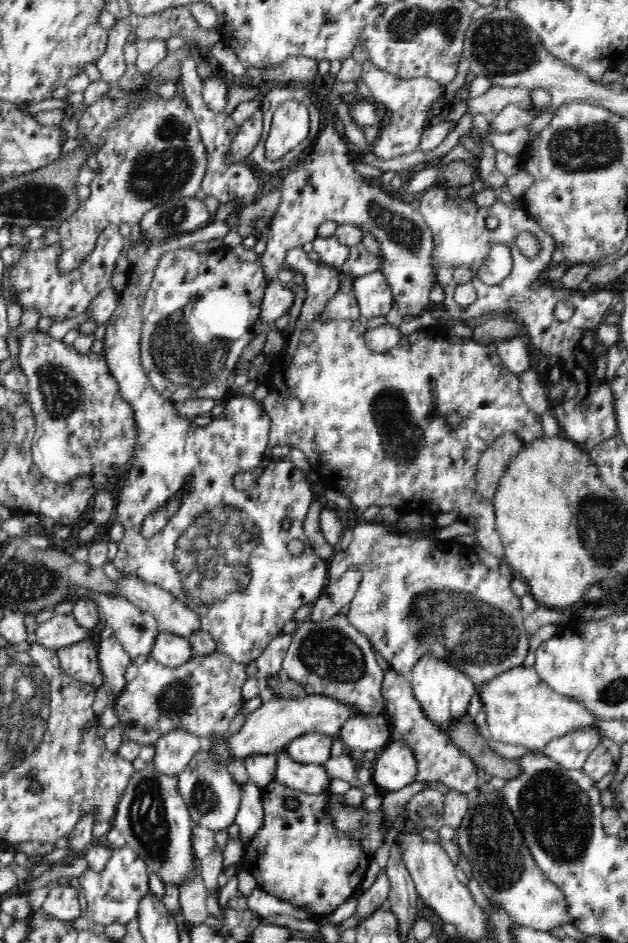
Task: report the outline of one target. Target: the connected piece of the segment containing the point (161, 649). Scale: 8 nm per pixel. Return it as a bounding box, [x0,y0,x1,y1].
[149,631,194,667]

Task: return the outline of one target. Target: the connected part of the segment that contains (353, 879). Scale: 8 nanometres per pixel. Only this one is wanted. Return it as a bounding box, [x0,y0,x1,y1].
[241,780,372,917]

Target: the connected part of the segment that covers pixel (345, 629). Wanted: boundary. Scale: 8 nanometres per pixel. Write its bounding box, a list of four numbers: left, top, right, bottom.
[283,613,385,714]

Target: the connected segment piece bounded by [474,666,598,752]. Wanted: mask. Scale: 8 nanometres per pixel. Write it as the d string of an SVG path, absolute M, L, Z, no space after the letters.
M534 666L514 667L500 676L490 677L488 682L478 685L474 696L482 703L482 711L490 724L490 734L498 742L510 742L510 744L522 744L526 748L543 752L552 738L558 738L570 730L594 729L594 721L598 720L585 708L565 695L560 695L549 688L541 679Z

